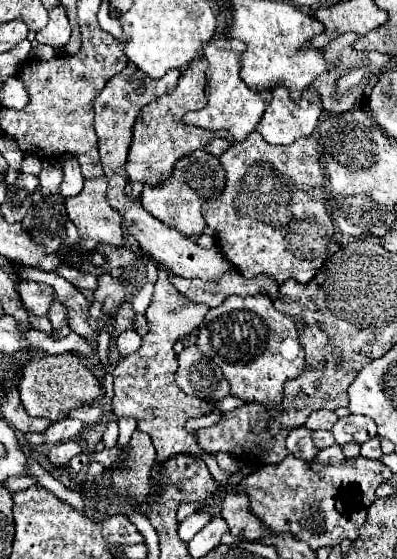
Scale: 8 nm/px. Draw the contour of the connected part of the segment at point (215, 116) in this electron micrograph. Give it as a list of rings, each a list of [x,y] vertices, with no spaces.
[[[219,38],[219,40],[211,40],[205,44],[205,58],[209,62],[207,88],[205,88],[207,108],[185,114],[183,116],[185,124],[193,124],[193,126],[199,126],[199,128],[205,128],[211,132],[225,130],[227,140],[231,140],[231,142],[243,142],[255,130],[269,100],[267,100],[267,92],[253,92],[241,80],[239,58],[243,52],[245,52],[245,44],[231,40],[231,38]]]

